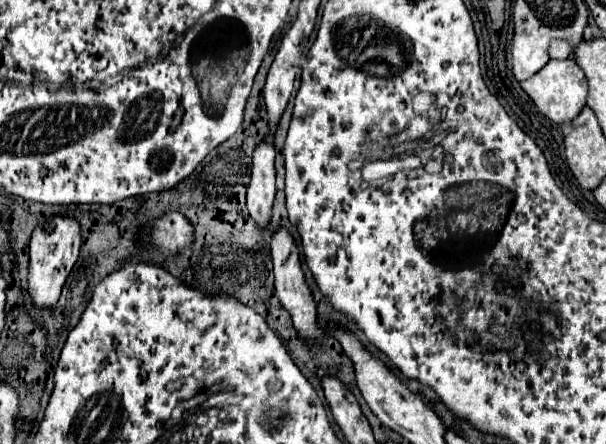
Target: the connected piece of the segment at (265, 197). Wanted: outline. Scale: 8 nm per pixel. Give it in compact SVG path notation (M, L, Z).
M262 139L252 153L252 181L248 185L248 211L250 217L266 227L274 201L274 145Z

